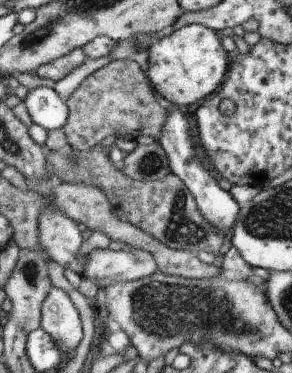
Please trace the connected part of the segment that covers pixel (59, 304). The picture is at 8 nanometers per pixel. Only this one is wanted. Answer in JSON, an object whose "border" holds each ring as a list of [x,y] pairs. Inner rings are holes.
{"border":[[[51,285],[45,293],[40,307],[39,328],[68,356],[81,341],[81,319],[63,289]]]}

